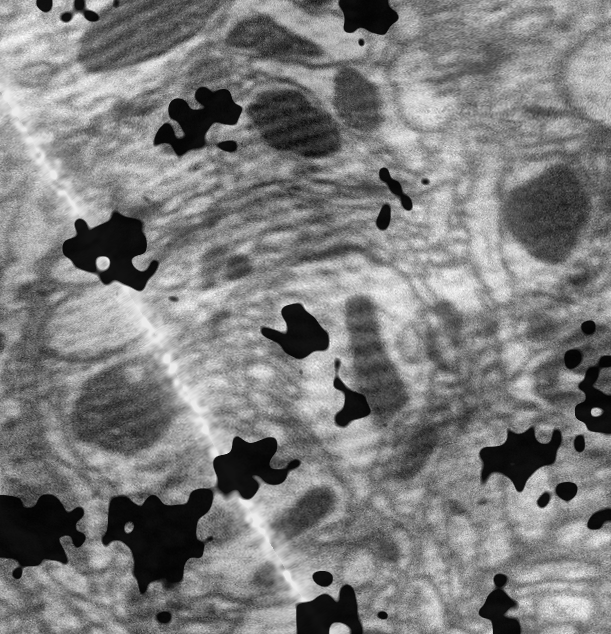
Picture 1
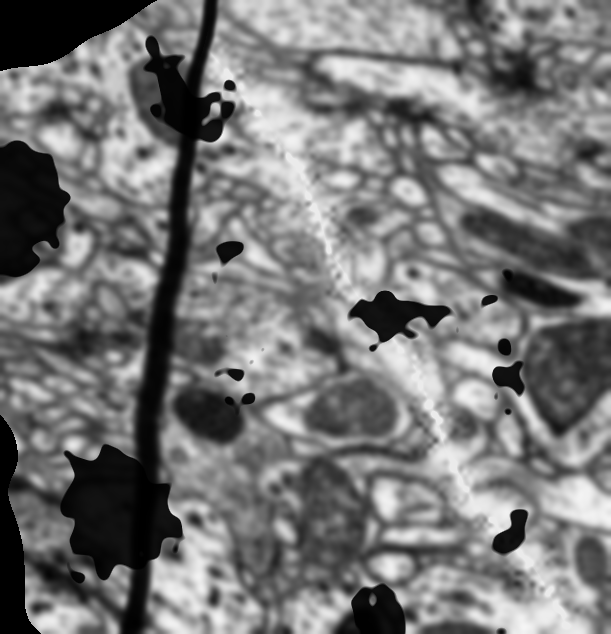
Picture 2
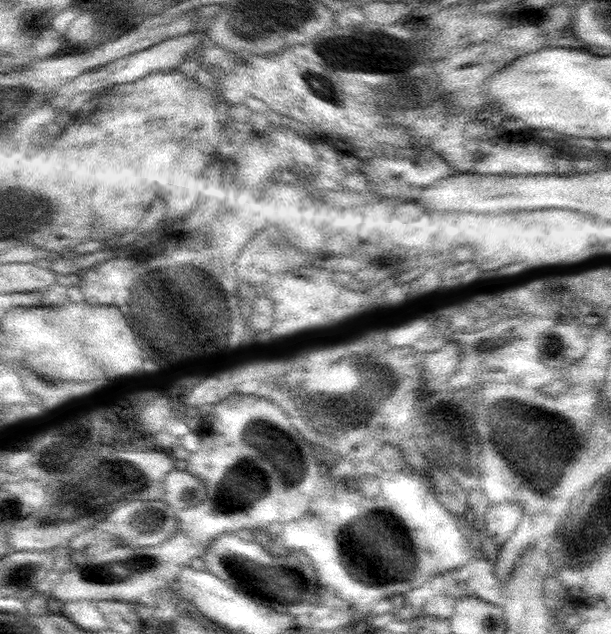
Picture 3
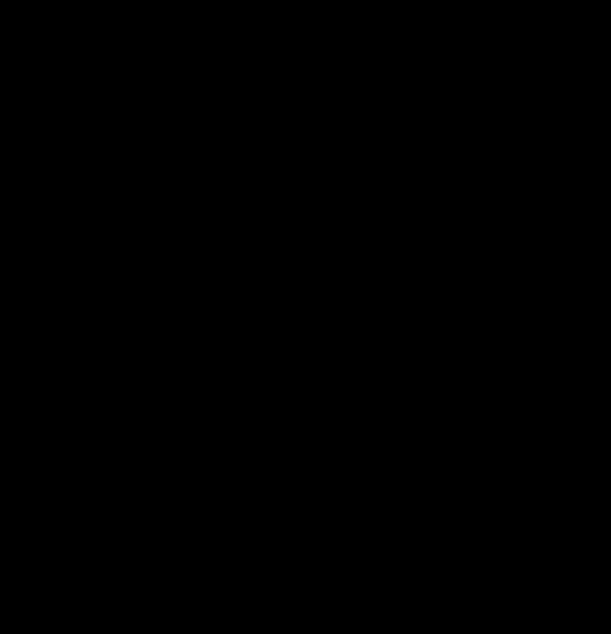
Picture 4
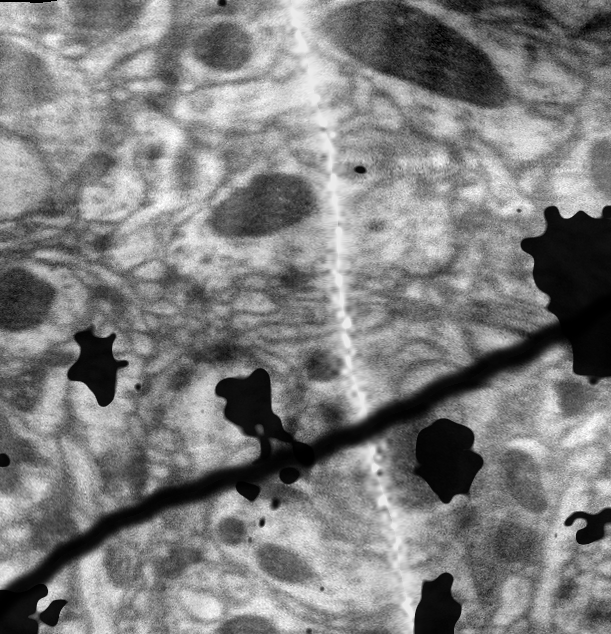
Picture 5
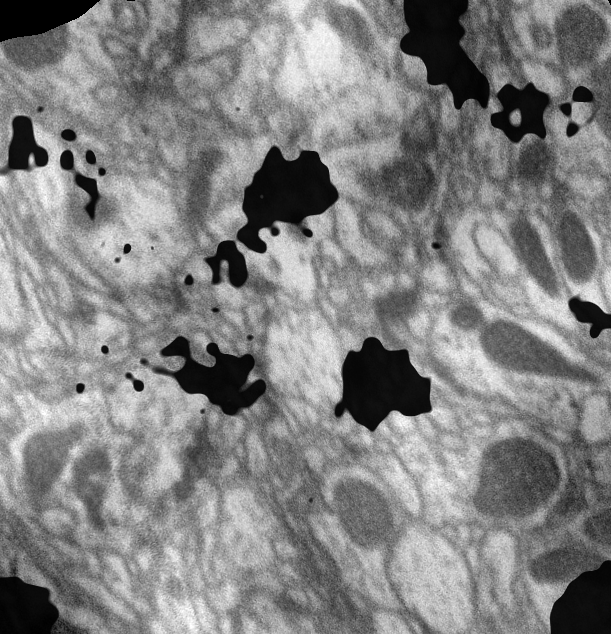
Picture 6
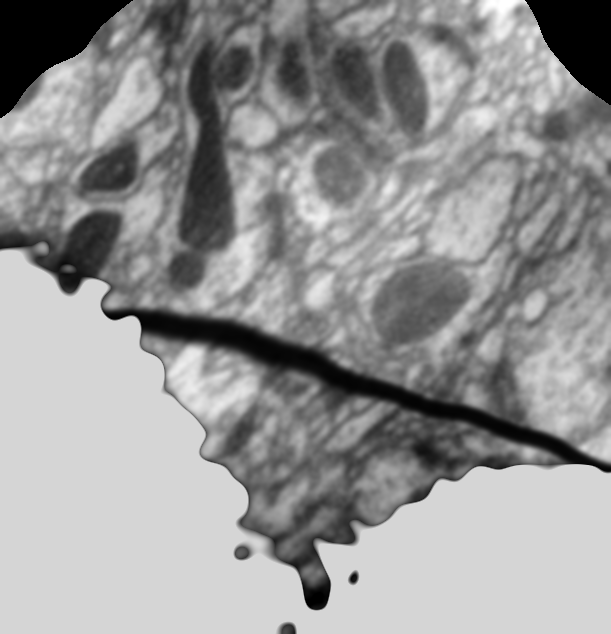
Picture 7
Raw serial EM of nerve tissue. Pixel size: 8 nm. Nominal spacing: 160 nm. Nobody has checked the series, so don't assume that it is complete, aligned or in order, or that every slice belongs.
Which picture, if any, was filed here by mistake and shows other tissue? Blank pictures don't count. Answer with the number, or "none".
2

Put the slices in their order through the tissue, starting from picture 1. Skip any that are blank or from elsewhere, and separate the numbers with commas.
1, 5, 6, 7, 3

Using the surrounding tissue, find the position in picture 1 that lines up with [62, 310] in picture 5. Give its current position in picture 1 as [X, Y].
[499, 224]

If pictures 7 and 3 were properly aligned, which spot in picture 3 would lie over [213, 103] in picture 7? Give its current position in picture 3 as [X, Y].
[179, 528]

